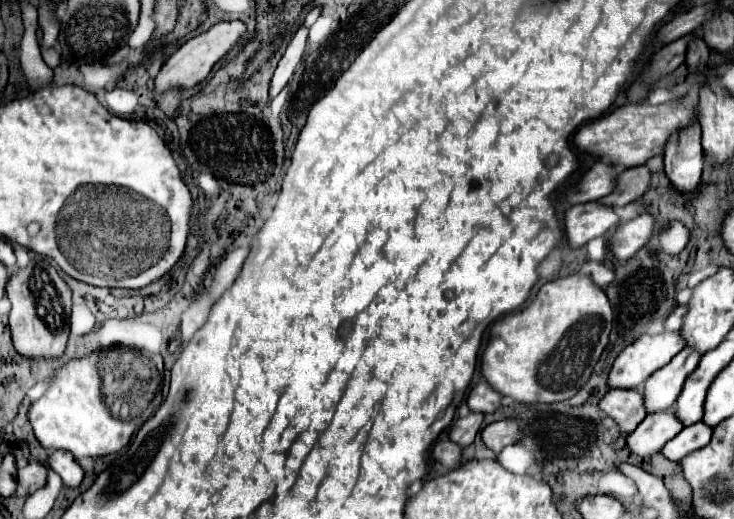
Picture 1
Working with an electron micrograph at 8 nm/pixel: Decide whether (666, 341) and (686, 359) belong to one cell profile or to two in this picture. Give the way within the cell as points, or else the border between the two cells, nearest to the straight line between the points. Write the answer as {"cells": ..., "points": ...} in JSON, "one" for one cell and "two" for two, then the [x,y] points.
{"cells":"two","points":[[643,392],[645,390],[645,382],[657,370],[667,366],[686,346]]}

